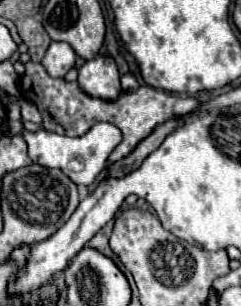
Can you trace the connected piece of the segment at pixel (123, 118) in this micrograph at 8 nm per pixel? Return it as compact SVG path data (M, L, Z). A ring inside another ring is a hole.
M29 60L25 64L25 74L19 78L19 88L21 88L21 96L39 108L39 112L43 116L41 126L49 132L65 134L65 136L81 136L81 132L87 132L89 126L93 126L95 122L115 124L123 132L123 140L111 152L111 156L109 156L111 162L125 158L145 136L151 134L151 130L157 124L163 124L165 120L169 120L173 116L181 116L195 108L201 108L201 104L203 104L193 96L181 96L181 94L157 90L153 86L141 86L135 92L121 92L121 96L117 100L93 98L79 88L77 80L67 82L65 78L51 78L45 72L43 64L33 62L33 60Z

